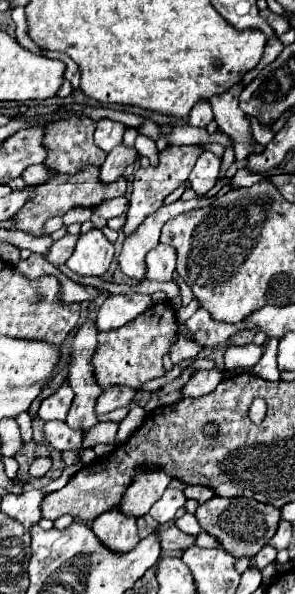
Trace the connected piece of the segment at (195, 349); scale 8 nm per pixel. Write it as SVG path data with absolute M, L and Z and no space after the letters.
M179 328L177 331L177 343L172 346L170 351L170 360L173 365L178 365L182 361L195 359L202 350L202 346L187 341Z

